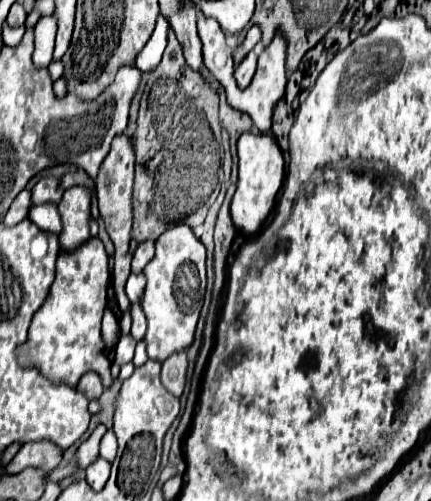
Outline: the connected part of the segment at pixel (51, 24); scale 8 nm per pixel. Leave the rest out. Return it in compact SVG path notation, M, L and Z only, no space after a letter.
M43 16L35 26L35 52L33 62L37 68L47 68L53 58L53 46L55 46L55 34L57 34L57 18L55 16Z

